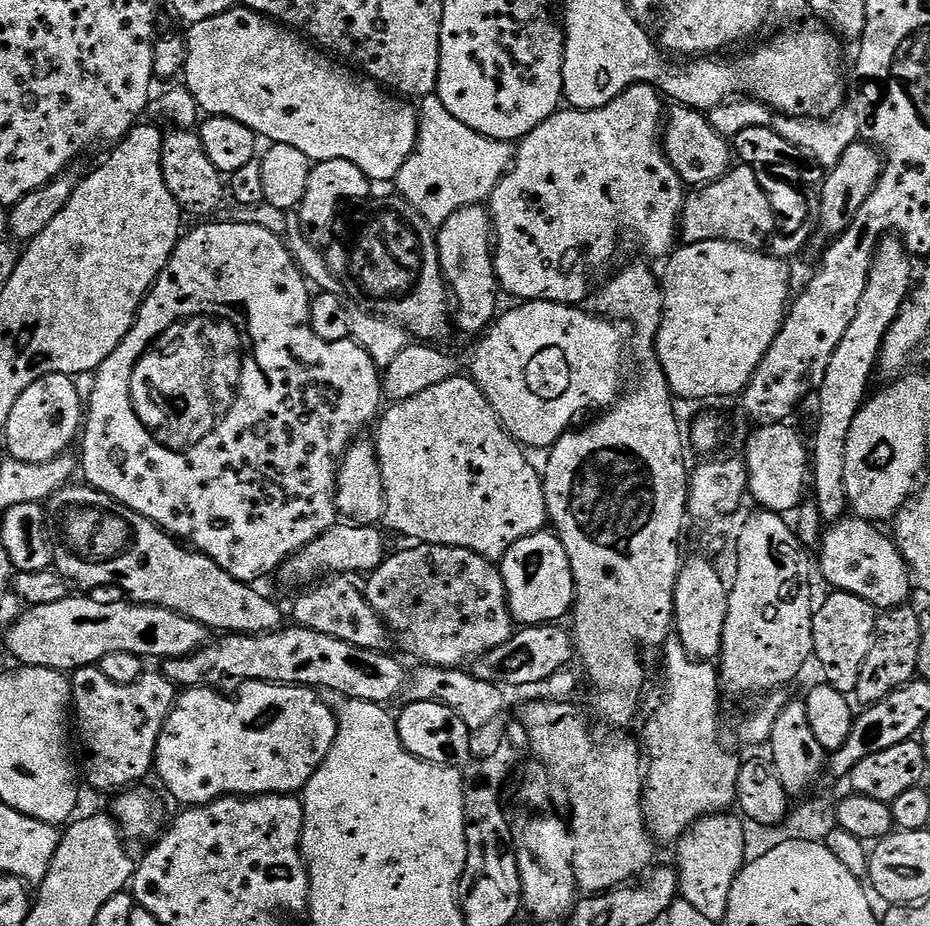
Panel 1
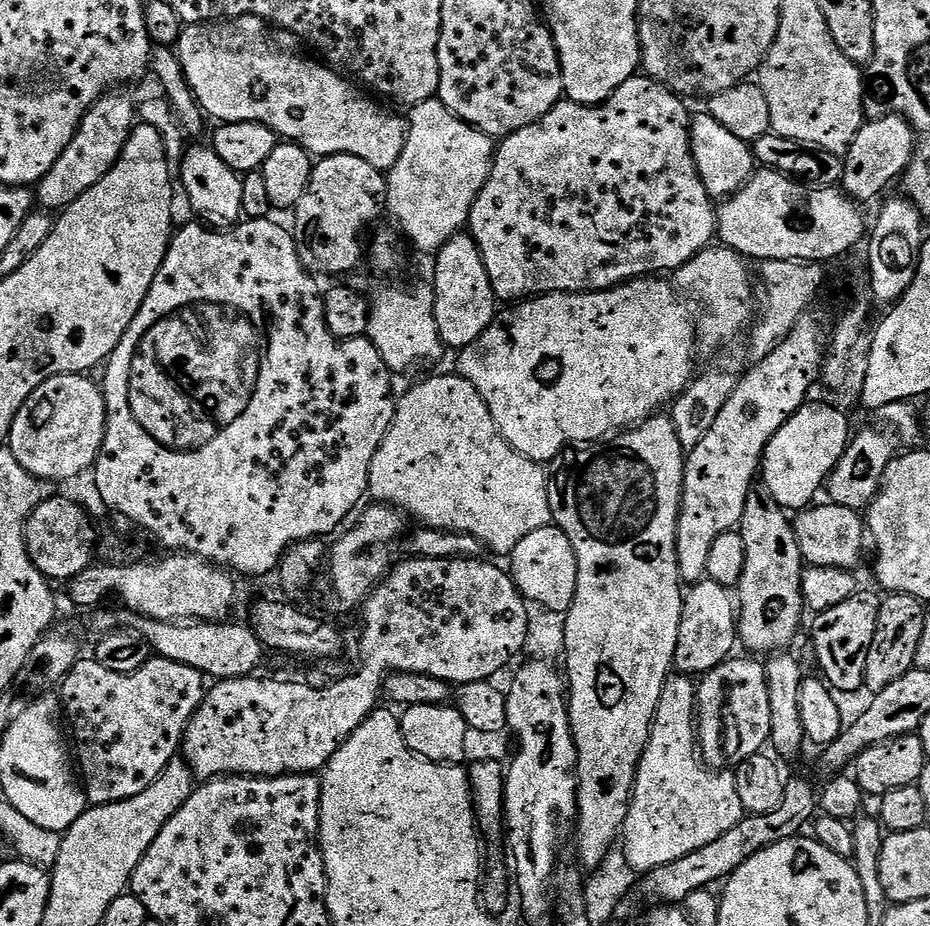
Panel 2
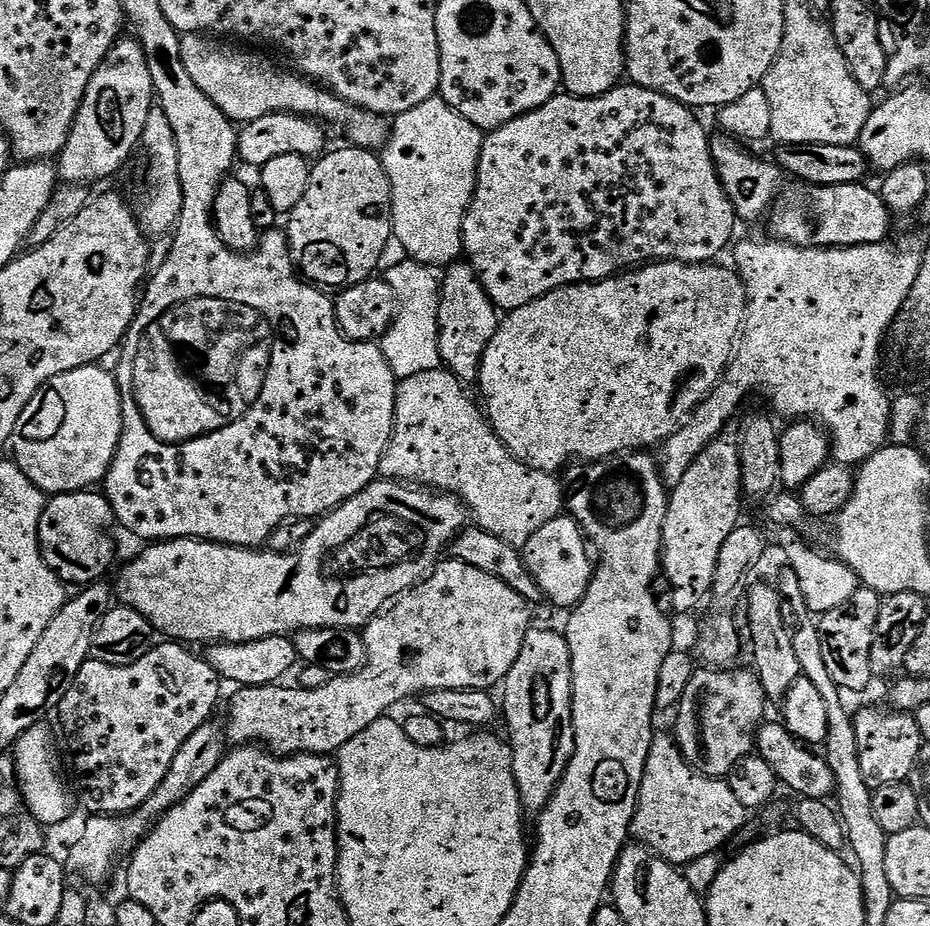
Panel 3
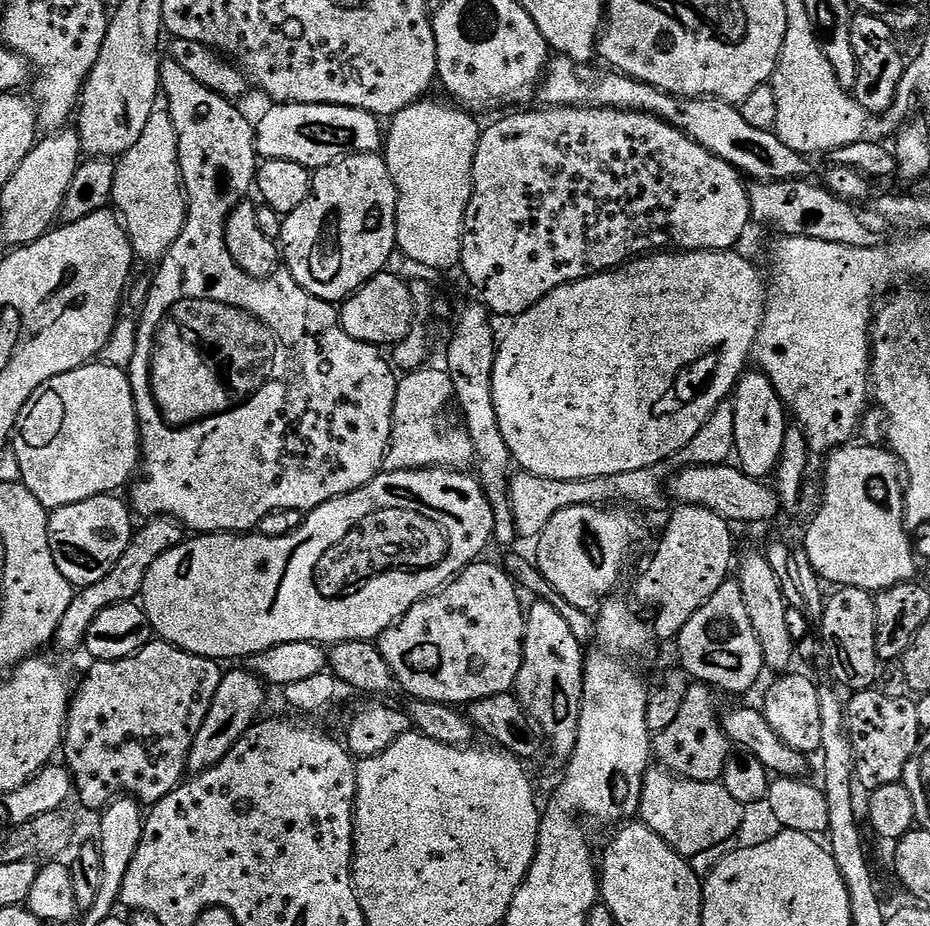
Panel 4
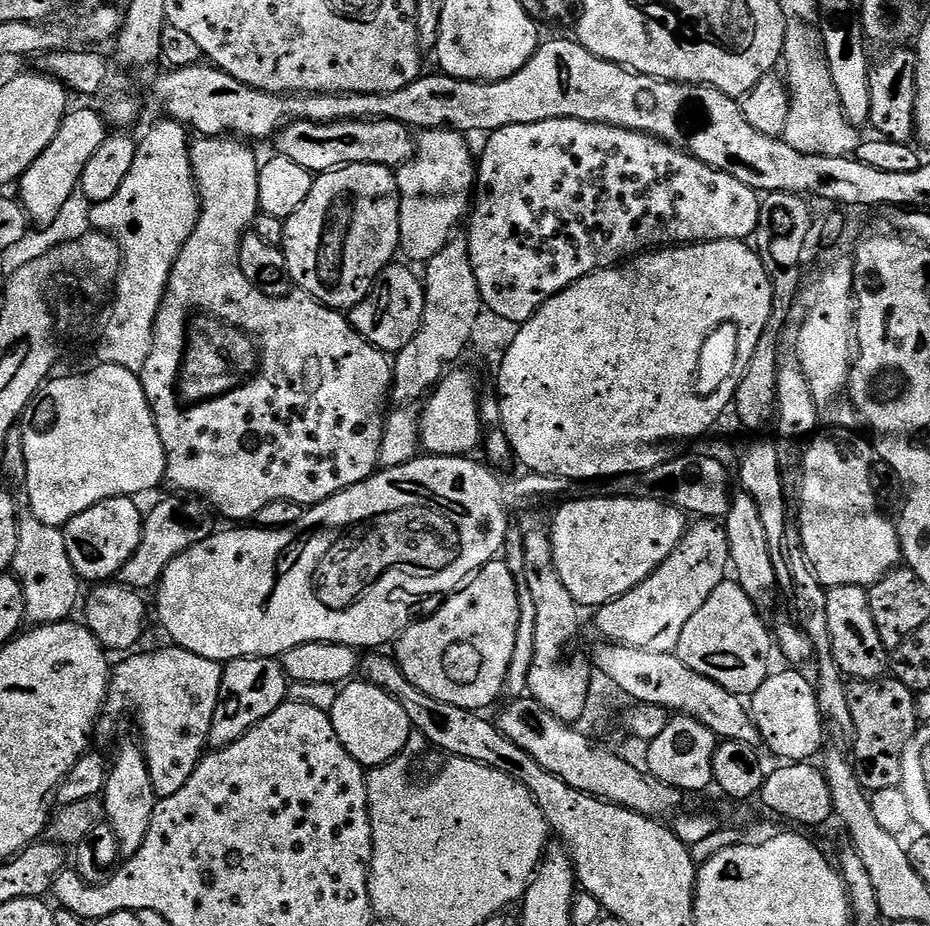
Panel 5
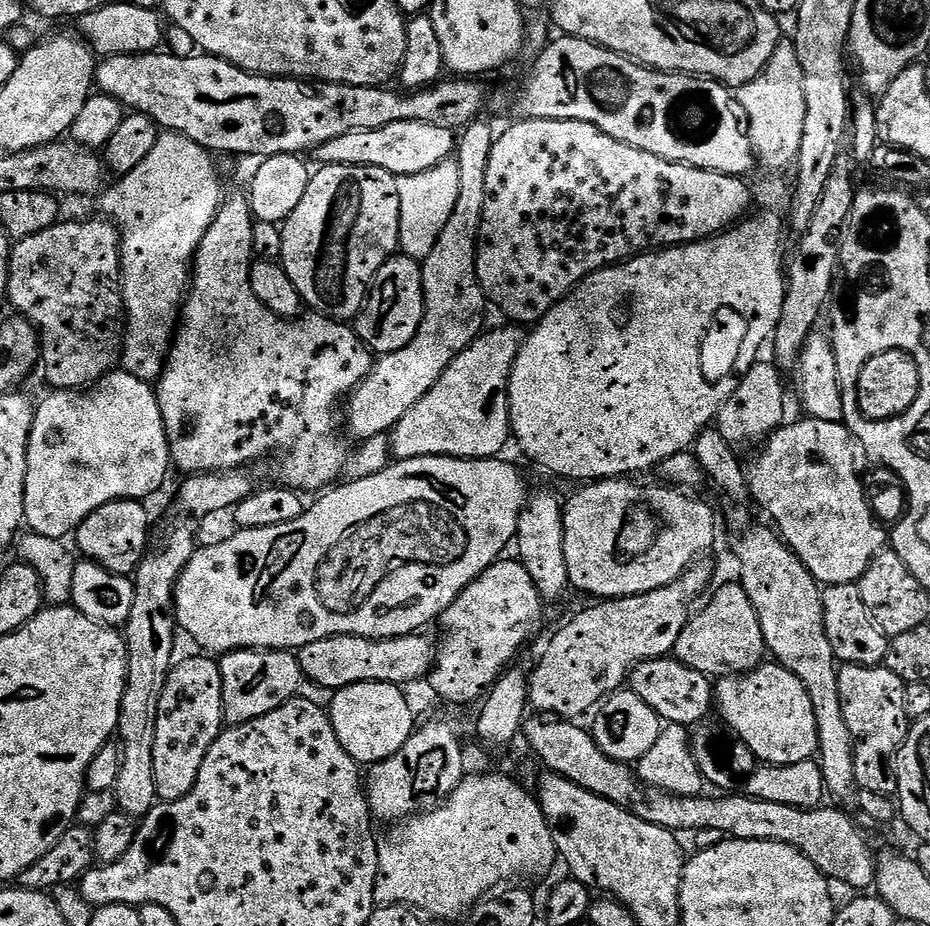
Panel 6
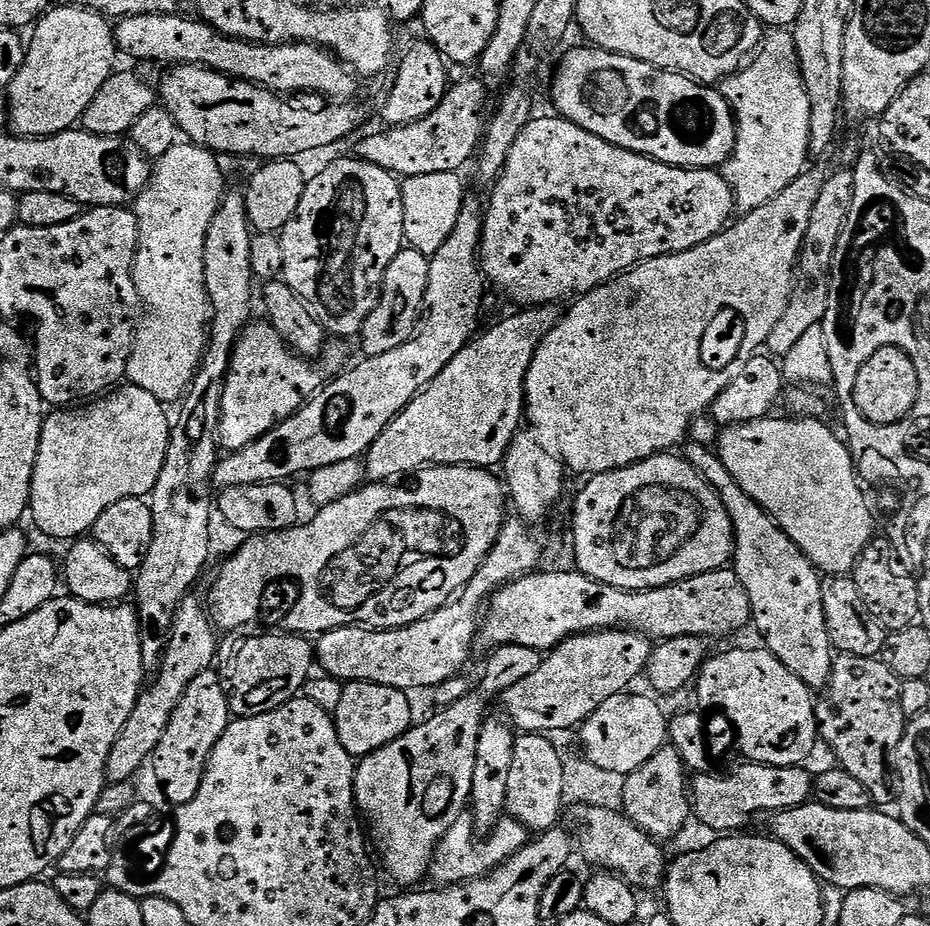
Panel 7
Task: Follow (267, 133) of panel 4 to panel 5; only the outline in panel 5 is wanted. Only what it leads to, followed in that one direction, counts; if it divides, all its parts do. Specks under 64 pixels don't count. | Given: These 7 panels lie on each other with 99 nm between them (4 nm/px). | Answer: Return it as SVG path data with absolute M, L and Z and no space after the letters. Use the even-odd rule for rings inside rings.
M293 120L274 137L275 151L298 162L307 172L333 172L348 164L377 164L393 170L407 164L414 155L414 136L408 125L393 120L343 120L333 124L315 124L309 120Z

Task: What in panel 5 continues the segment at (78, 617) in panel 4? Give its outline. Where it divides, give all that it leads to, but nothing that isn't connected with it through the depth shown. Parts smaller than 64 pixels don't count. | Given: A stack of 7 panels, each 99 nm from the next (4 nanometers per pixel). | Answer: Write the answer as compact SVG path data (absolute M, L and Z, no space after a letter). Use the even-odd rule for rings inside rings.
M171 494L160 500L152 509L147 509L144 516L142 538L138 542L138 550L130 554L130 558L119 570L118 580L125 588L137 590L155 589L159 585L162 574L178 554L190 550L198 542L202 542L214 531L212 516L214 512L199 496L191 494Z

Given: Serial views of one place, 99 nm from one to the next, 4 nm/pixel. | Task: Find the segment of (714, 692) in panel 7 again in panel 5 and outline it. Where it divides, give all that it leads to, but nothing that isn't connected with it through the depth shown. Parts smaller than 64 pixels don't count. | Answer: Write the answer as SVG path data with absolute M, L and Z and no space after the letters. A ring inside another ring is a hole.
M788 670L792 672L776 672L773 671L767 678L766 682L762 683L756 693L750 697L750 711L752 721L756 723L756 729L760 732L760 738L763 747L768 747L774 755L777 756L777 761L780 762L808 762L813 758L819 757L824 744L824 726L826 727L825 717L821 715L819 708L819 698L817 689L814 687L813 681L807 680L803 676L803 671Z

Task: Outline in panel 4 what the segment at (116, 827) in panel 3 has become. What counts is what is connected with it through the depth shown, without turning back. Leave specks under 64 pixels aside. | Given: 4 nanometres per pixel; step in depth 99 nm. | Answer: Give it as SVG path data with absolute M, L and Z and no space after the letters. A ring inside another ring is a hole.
M225 671L220 678L220 685L214 694L214 702L210 702L210 710L206 714L206 722L202 722L202 730L198 730L198 738L194 738L194 746L190 746L188 755L188 772L199 774L210 770L232 747L238 743L253 724L257 723L260 711L264 708L265 681L255 672Z

